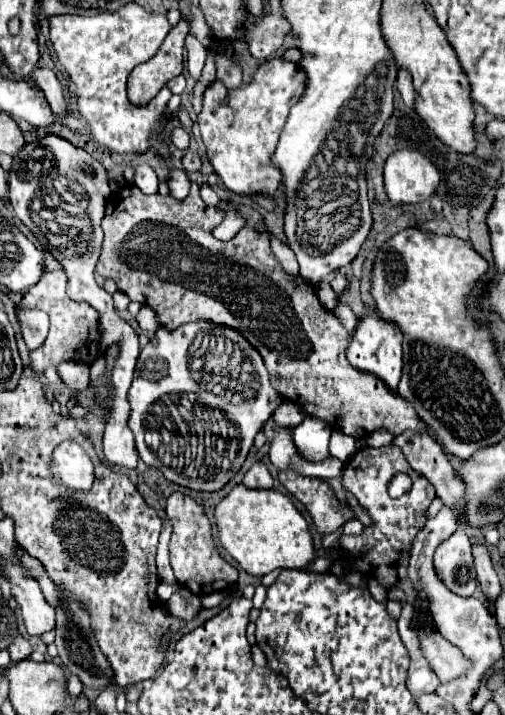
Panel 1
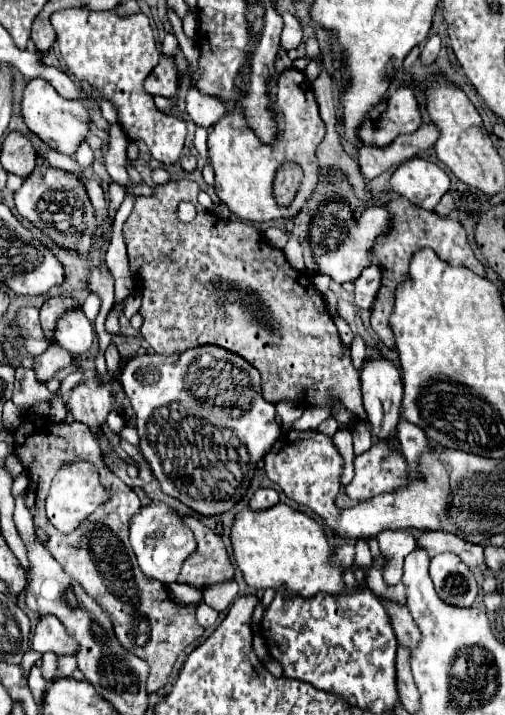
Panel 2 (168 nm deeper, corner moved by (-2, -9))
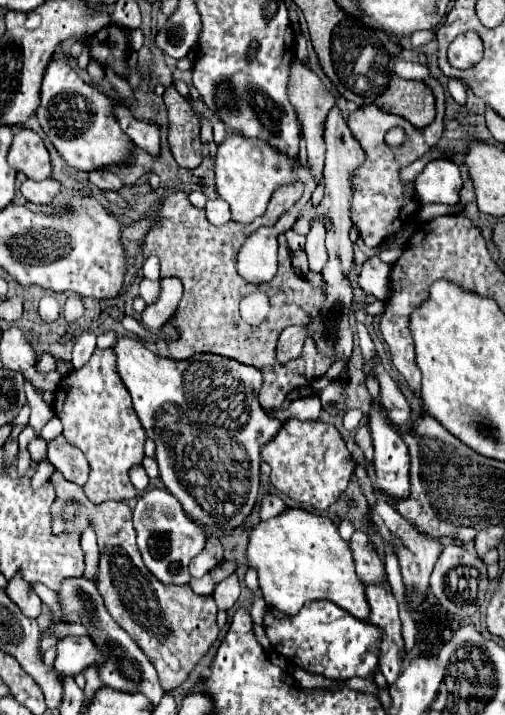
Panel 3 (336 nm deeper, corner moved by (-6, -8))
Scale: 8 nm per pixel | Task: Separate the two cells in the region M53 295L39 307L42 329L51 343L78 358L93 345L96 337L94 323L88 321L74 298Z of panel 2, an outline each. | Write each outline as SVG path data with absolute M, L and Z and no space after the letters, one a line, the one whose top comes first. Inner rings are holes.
M56 294L58 297L52 297L53 295L50 295L45 303L39 307L39 321L51 343L55 342L56 322L69 310L77 308L74 298L63 297L61 294Z
M77 306L56 322L54 344L78 358L93 345L96 337L94 327L94 323L88 321L80 306Z

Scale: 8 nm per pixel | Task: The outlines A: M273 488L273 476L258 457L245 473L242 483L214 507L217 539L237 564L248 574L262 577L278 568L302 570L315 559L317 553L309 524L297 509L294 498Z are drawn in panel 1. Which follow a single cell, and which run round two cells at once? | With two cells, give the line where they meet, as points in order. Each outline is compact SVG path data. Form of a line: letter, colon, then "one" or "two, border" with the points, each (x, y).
A: two, border (242, 483), (252, 488), (271, 489)

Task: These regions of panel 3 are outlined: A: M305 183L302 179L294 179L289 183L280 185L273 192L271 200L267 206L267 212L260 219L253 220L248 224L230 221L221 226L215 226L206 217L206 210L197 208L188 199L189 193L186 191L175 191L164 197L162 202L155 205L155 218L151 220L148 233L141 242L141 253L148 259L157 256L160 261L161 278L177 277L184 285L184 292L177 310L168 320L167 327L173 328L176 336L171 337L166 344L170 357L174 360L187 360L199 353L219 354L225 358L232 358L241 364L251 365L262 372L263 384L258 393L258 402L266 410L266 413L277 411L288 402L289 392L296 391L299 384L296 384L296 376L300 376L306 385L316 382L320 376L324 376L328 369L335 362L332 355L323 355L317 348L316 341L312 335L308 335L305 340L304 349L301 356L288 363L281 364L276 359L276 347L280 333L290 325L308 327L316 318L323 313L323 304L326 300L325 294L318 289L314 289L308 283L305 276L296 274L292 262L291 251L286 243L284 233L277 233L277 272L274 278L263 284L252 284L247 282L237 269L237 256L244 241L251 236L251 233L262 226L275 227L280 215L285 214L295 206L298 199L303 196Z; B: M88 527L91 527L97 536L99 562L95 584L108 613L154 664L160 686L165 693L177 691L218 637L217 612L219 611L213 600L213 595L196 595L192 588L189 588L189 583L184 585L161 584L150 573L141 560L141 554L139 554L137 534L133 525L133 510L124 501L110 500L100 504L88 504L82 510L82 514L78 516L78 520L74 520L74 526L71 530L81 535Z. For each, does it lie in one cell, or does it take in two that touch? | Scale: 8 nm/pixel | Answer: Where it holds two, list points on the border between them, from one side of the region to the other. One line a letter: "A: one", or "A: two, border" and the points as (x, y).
A: one
B: one

